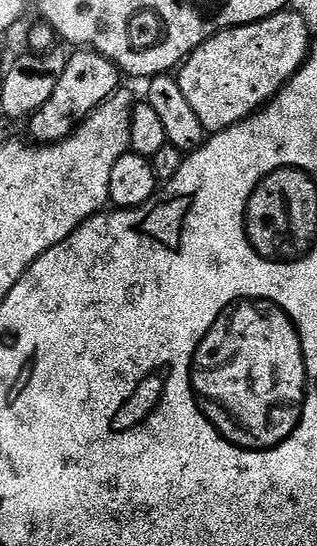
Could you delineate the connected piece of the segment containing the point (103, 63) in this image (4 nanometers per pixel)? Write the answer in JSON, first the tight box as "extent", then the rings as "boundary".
{"extent":[29,47,118,145],"boundary":[[[82,47],[71,52],[66,58],[64,75],[60,75],[60,83],[56,83],[56,91],[52,91],[52,99],[48,99],[48,103],[44,103],[44,107],[37,109],[34,116],[29,118],[30,133],[34,136],[31,138],[43,145],[52,145],[71,137],[92,115],[92,111],[96,111],[96,107],[100,107],[118,92],[118,77],[118,66],[93,49]]]}

